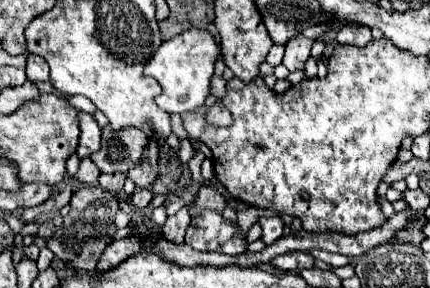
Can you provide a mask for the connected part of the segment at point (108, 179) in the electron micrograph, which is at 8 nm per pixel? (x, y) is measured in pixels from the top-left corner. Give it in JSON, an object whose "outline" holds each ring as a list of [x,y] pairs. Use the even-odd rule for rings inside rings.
{"outline":[[[101,173],[100,178],[98,178],[98,184],[100,184],[104,190],[108,190],[108,192],[118,194],[118,192],[122,192],[122,188],[124,188],[124,180],[126,180],[126,177],[126,173]]]}

